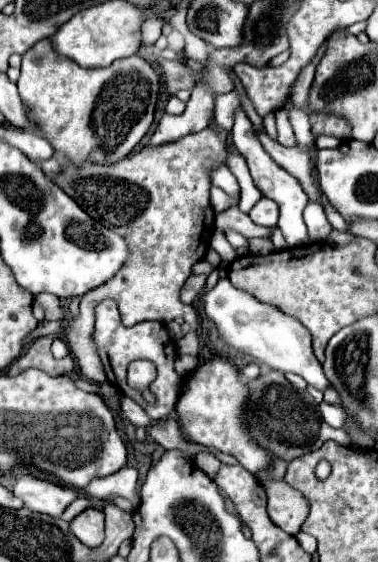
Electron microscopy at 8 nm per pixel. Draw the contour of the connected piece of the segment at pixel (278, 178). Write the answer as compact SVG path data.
M239 107L235 111L235 125L233 125L233 141L235 141L235 149L247 159L247 165L251 169L251 177L255 181L255 187L261 189L261 193L267 197L267 199L273 199L277 205L279 205L279 229L283 231L285 235L285 241L287 241L287 247L299 247L299 245L309 245L311 239L307 235L307 227L305 227L305 221L303 221L303 209L307 205L307 197L305 197L305 191L301 189L301 183L285 173L285 169L281 169L271 157L269 153L261 147L261 141L257 141L257 133L253 131L253 125L251 121L247 119L245 111Z

